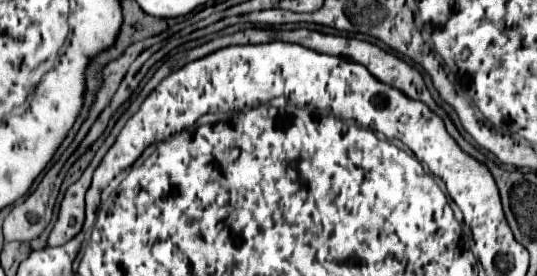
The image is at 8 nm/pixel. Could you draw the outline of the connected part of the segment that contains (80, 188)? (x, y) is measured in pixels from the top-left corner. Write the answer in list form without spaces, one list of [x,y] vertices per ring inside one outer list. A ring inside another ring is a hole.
[[[95,163],[83,173],[83,177],[73,183],[65,197],[63,197],[63,203],[61,203],[61,211],[59,211],[59,219],[49,235],[49,245],[63,245],[67,241],[71,241],[83,227],[83,221],[85,221],[85,193],[91,185],[91,177],[93,177],[93,169],[95,169]]]

